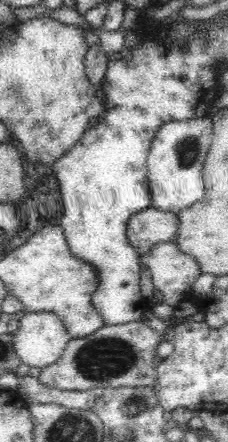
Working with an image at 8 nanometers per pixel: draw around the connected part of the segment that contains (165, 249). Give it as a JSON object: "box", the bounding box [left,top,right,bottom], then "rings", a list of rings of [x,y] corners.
{"box":[142,243,201,307],"rings":[[[176,243],[155,244],[142,260],[167,305],[174,307],[188,300],[188,294],[192,296],[192,284],[201,274],[199,264],[193,256],[180,252]]]}

